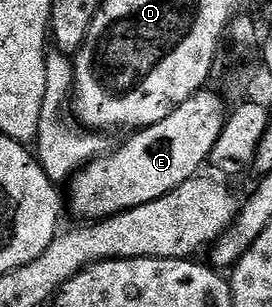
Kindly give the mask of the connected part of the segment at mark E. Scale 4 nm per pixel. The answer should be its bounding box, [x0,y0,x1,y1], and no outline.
[67,91,226,222]

